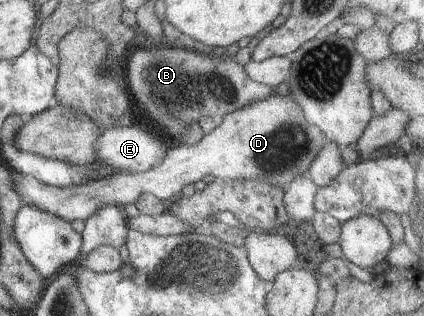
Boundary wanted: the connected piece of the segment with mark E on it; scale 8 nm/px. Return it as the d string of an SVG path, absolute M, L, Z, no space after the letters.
M127 126L127 128L114 127L113 130L101 130L94 140L94 151L96 154L95 166L109 164L111 168L125 170L125 172L142 173L159 164L166 155L165 144L147 132L141 126Z

